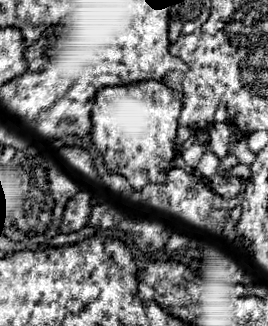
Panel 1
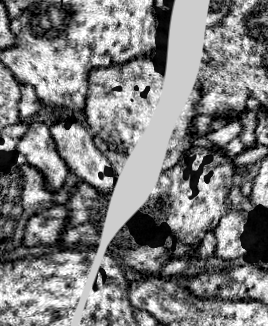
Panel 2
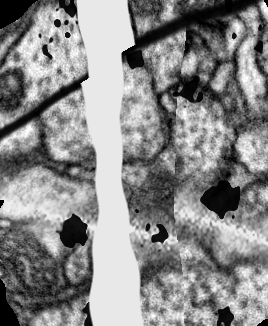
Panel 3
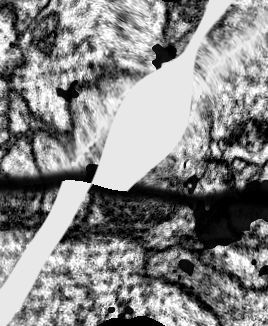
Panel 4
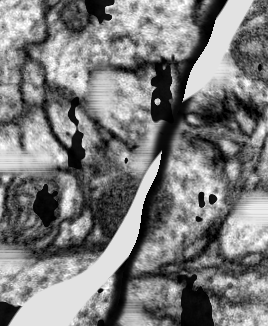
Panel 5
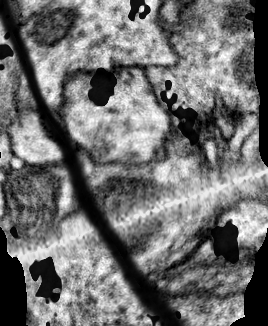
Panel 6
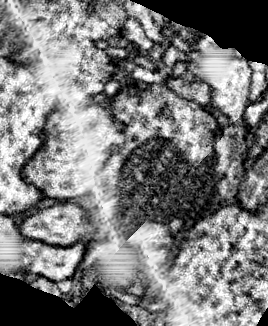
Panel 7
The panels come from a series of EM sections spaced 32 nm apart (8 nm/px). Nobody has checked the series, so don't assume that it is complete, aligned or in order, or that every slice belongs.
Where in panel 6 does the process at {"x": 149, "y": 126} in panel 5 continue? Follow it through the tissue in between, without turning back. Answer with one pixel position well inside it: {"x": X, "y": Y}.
{"x": 118, "y": 114}

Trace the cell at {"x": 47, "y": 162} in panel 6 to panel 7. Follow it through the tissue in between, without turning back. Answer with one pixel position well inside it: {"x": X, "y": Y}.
{"x": 57, "y": 263}

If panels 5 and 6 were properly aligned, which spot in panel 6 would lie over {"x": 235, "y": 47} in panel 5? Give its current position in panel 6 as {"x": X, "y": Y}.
{"x": 237, "y": 56}

